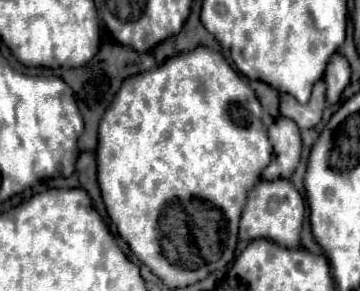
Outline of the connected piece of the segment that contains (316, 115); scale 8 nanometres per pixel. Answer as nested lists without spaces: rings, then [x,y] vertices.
[[[319,80],[315,84],[311,100],[307,104],[299,104],[293,96],[281,94],[281,116],[295,120],[295,124],[301,130],[317,126],[317,122],[321,120],[323,108],[325,108],[325,84],[323,84],[323,80]]]

